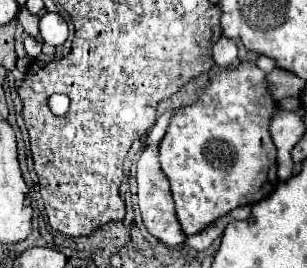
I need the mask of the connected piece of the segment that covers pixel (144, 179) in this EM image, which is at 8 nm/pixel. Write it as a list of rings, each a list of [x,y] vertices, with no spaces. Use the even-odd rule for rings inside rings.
[[[146,145],[146,149],[140,155],[138,167],[136,167],[136,179],[138,179],[138,205],[142,213],[142,221],[146,229],[164,245],[176,247],[184,243],[186,235],[180,229],[180,223],[174,213],[174,201],[170,193],[170,181],[166,175],[162,175],[162,167],[158,161],[158,145]]]

